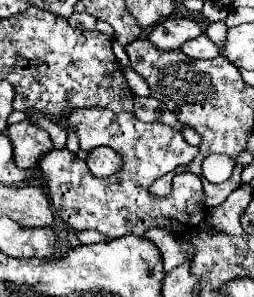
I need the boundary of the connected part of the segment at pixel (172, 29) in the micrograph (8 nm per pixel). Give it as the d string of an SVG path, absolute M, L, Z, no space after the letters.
M168 17L166 21L158 23L152 29L148 39L158 49L170 51L170 49L180 49L184 41L194 39L198 35L202 35L202 27L194 19L188 19L188 17Z

